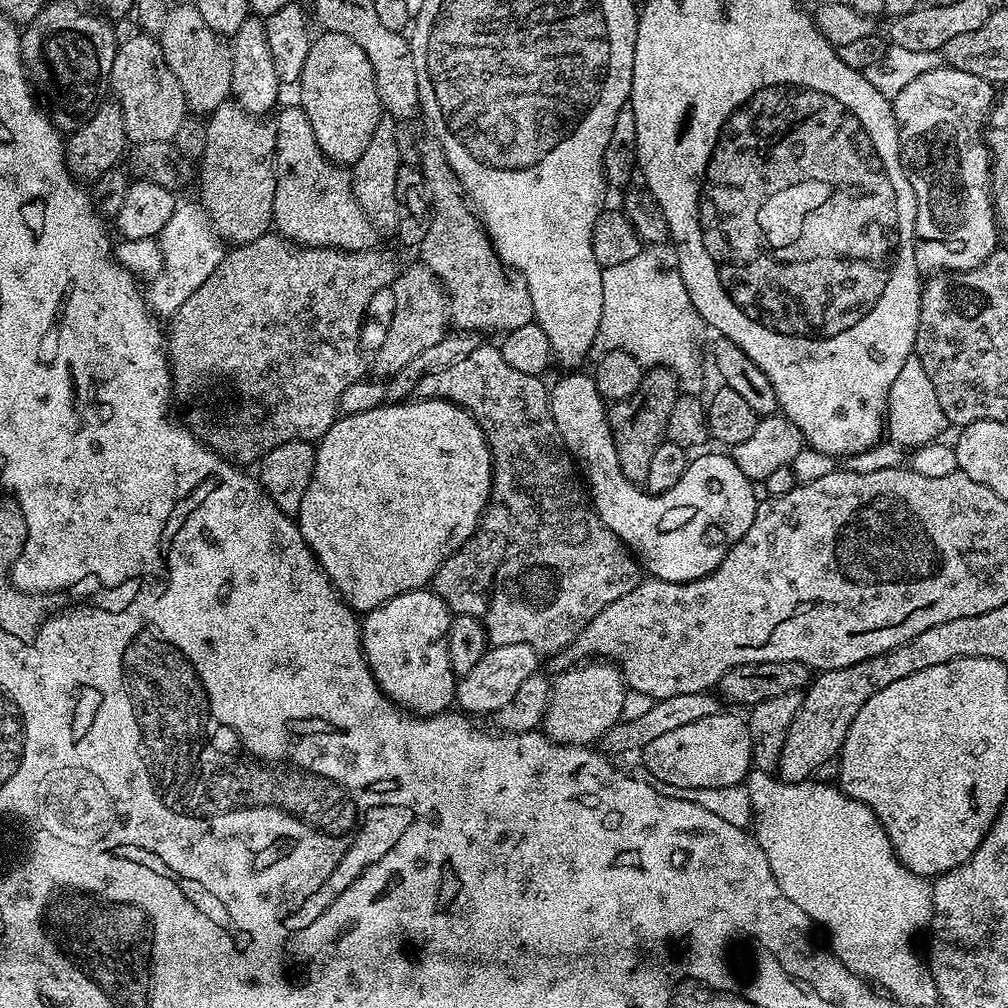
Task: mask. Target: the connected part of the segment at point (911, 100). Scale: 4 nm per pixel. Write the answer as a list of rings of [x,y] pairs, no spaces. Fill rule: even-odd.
[[[941,66],[926,74],[918,74],[918,78],[914,78],[914,82],[895,98],[900,155],[916,195],[916,239],[923,242],[916,254],[916,265],[925,273],[965,272],[986,262],[986,258],[997,251],[998,221],[990,195],[990,151],[982,135],[982,125],[994,105],[992,92],[994,85],[978,78],[978,74]]]

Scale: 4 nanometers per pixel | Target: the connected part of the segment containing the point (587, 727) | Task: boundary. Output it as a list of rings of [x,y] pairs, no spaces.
[[[580,662],[557,676],[552,680],[552,697],[544,715],[544,735],[559,744],[595,745],[622,719],[622,702],[626,702],[624,675],[611,662]]]

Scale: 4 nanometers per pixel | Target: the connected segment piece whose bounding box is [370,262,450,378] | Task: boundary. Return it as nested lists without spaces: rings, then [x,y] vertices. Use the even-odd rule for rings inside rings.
[[[416,262],[409,268],[401,267],[396,273],[396,279],[390,285],[390,292],[396,295],[396,305],[392,308],[392,317],[388,320],[388,333],[384,336],[384,341],[380,344],[380,349],[373,356],[370,356],[370,368],[377,377],[391,378],[402,370],[402,366],[407,366],[413,358],[418,358],[422,350],[434,346],[437,342],[442,342],[442,338],[450,332],[450,309],[448,307],[448,294],[444,290],[444,285],[440,283],[438,277],[432,273],[422,262]]]

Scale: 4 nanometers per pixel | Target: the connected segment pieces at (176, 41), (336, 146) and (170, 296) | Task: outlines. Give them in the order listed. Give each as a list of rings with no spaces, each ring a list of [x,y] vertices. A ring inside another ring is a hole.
[[[173,3],[168,10],[166,26],[162,26],[158,39],[166,58],[166,66],[174,70],[174,78],[178,78],[193,113],[211,114],[231,97],[234,66],[229,41],[219,36],[210,26],[206,26],[206,21],[202,14],[198,14],[195,3]]]
[[[321,31],[313,39],[310,54],[306,54],[299,88],[298,103],[306,118],[310,118],[310,127],[314,129],[322,154],[333,164],[355,165],[356,160],[362,158],[382,115],[374,70],[370,58],[366,58],[366,50],[362,50],[354,38],[346,38],[346,34]]]
[[[196,202],[177,203],[174,214],[170,214],[170,222],[166,222],[158,239],[164,259],[162,274],[158,274],[158,278],[147,285],[146,299],[157,317],[171,318],[176,315],[182,302],[186,302],[186,298],[190,298],[190,294],[194,294],[194,290],[198,290],[198,286],[202,286],[202,282],[214,274],[218,262],[222,262],[226,244],[212,228],[208,213]]]

